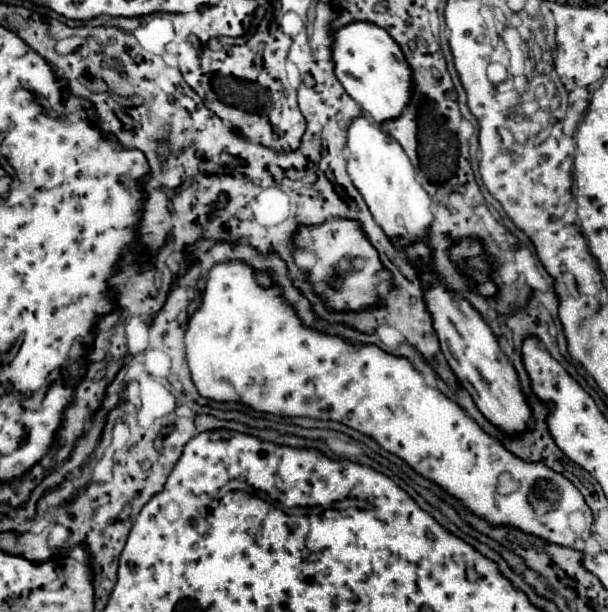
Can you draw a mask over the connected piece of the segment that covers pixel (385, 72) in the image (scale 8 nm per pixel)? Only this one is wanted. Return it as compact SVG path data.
M352 21L332 31L332 35L334 73L346 93L376 123L398 117L408 105L412 93L412 73L398 43L386 33L386 29L368 21Z

